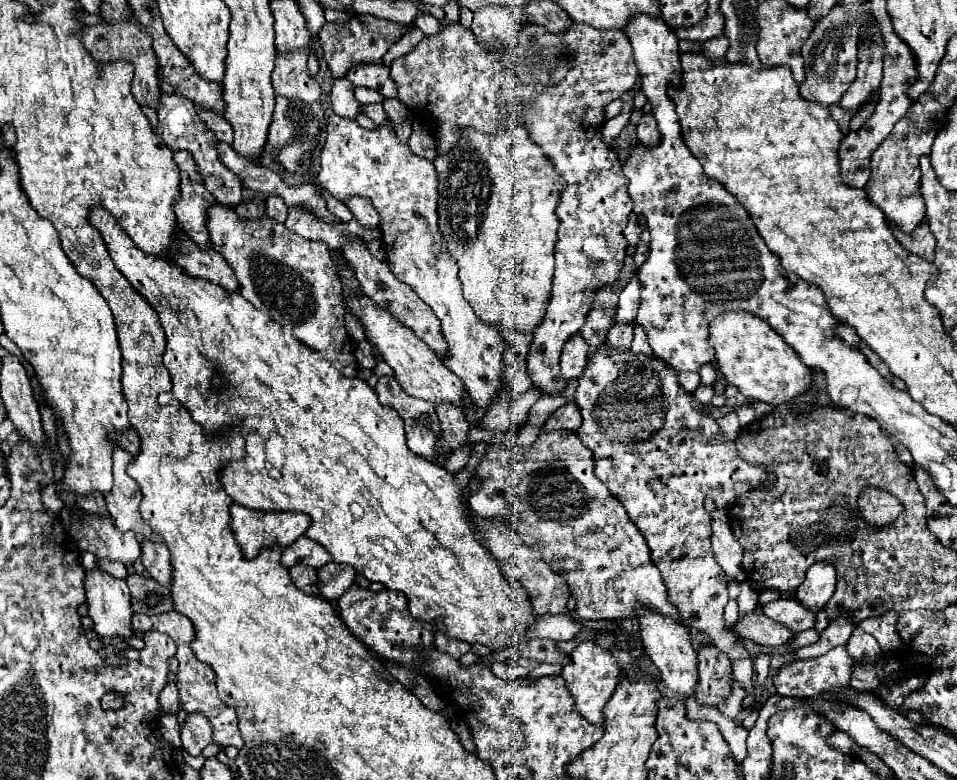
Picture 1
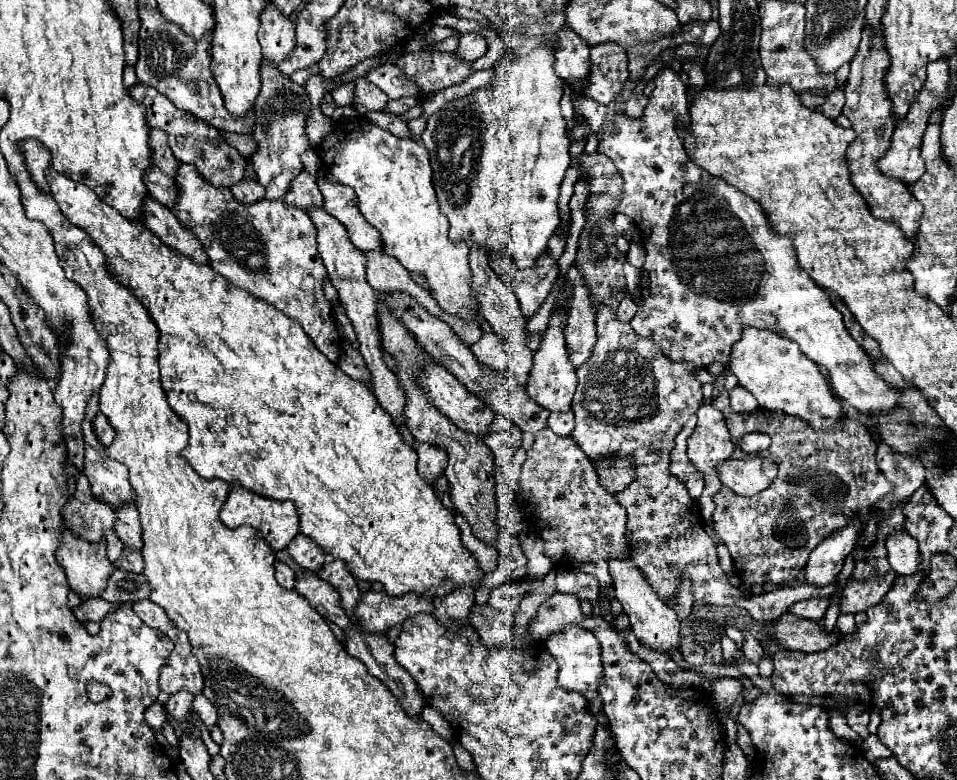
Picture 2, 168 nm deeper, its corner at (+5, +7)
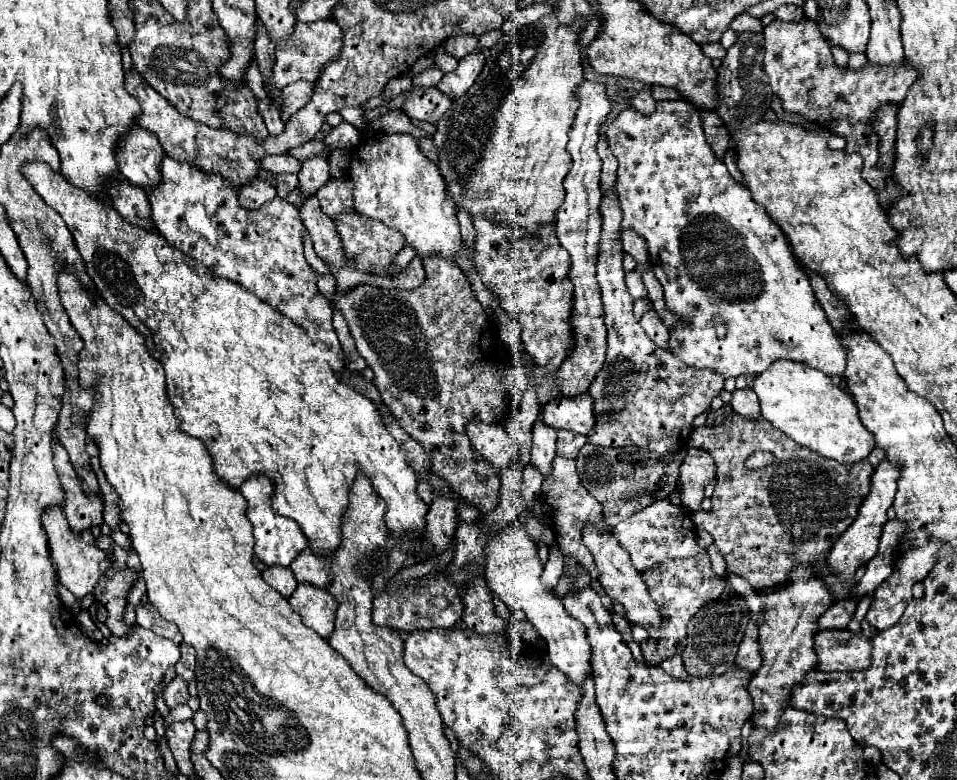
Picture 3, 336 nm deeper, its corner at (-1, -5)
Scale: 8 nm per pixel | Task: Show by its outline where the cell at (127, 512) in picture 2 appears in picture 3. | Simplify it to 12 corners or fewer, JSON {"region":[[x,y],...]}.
{"region":[[96,458],[92,468],[98,476],[102,500],[104,522],[112,530],[122,526],[120,500],[114,488],[106,484],[104,472]]}

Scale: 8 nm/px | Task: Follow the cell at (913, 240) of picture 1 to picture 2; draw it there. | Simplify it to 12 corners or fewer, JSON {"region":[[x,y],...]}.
{"region":[[866,26],[842,114],[852,184],[872,216],[914,242],[923,206],[884,176],[896,120],[884,92],[884,36]]}

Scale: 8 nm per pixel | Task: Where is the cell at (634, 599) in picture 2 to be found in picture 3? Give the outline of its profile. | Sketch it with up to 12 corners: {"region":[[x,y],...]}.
{"region":[[584,530],[604,592],[626,620],[662,628],[662,610],[614,536]]}

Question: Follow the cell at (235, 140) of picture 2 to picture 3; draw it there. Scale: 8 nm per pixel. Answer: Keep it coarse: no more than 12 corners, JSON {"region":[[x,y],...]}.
{"region":[[276,154],[262,158],[260,168],[280,172],[300,172],[300,162],[292,156]]}

